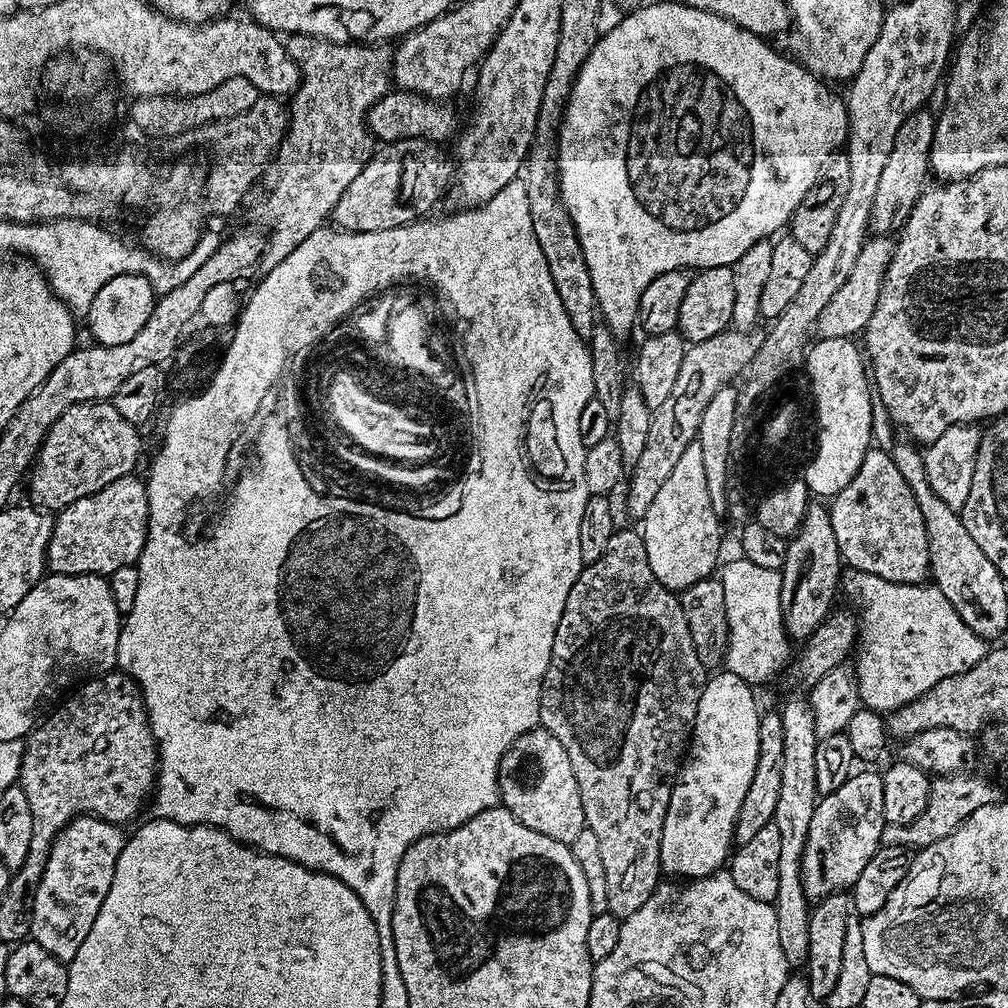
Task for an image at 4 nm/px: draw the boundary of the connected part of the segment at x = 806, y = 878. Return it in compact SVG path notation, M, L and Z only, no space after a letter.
M856 770L848 777L838 790L820 796L816 801L814 818L810 818L810 834L806 838L806 850L802 854L800 873L802 886L809 901L815 902L832 895L834 892L844 892L851 889L854 882L858 882L858 874L870 858L874 858L876 851L881 848L880 839L884 829L884 815L882 814L882 775L876 770Z

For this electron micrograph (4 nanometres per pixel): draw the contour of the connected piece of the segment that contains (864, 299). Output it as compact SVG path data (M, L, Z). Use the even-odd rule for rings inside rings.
M873 235L865 241L857 261L854 262L853 269L850 270L850 275L816 319L813 333L819 339L840 337L851 339L863 333L871 315L874 314L874 307L877 306L878 294L884 283L885 270L892 260L893 247L894 242L889 235Z

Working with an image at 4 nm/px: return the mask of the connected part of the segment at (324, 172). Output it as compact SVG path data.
M301 32L289 35L284 40L284 48L288 52L289 58L298 66L300 85L296 87L295 92L291 93L290 101L292 100L292 104L287 105L288 131L284 133L282 142L276 147L276 155L272 157L262 177L263 187L268 187L264 192L264 197L260 200L260 220L265 224L263 227L266 229L266 243L264 252L260 256L258 268L264 274L274 270L274 266L278 266L278 262L282 262L282 258L289 256L298 246L302 246L302 242L306 242L306 238L310 238L310 234L314 234L314 230L323 228L329 223L334 206L338 206L338 198L342 198L346 186L350 186L350 182L354 182L354 178L360 173L362 166L366 166L366 162L370 162L374 151L374 137L372 131L368 128L368 111L372 109L374 102L381 100L390 91L392 55L394 53L391 47L381 46L380 44L339 44L338 42L323 40L317 36L307 36Z

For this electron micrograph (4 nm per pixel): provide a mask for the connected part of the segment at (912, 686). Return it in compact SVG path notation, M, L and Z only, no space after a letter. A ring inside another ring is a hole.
M853 568L843 573L842 592L852 599L851 607L858 613L858 651L854 671L860 702L865 708L873 708L881 714L892 712L914 702L914 698L924 696L926 690L942 682L942 678L965 672L984 657L986 641L958 618L958 610L946 602L946 594L935 586L927 583L895 584Z

